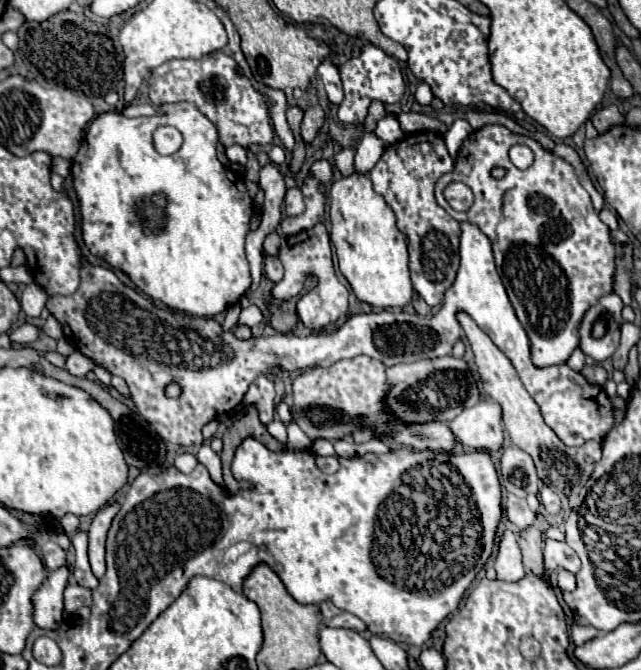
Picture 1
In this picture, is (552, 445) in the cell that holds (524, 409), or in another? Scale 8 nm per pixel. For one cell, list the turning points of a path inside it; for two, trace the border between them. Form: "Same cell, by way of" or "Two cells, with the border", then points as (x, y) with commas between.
Same cell, by way of (537, 427)

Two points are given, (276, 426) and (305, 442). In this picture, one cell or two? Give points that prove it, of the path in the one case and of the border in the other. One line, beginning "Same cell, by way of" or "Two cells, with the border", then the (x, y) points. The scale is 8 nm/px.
Two cells, with the border (286, 424), (288, 435), (288, 443), (286, 445)

